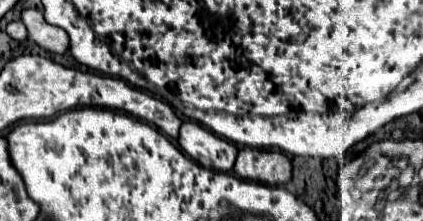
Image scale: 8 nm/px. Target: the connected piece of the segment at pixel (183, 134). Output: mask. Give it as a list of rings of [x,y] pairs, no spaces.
[[[186,121],[180,127],[180,147],[202,167],[216,171],[232,171],[238,147],[214,135],[196,121]]]

